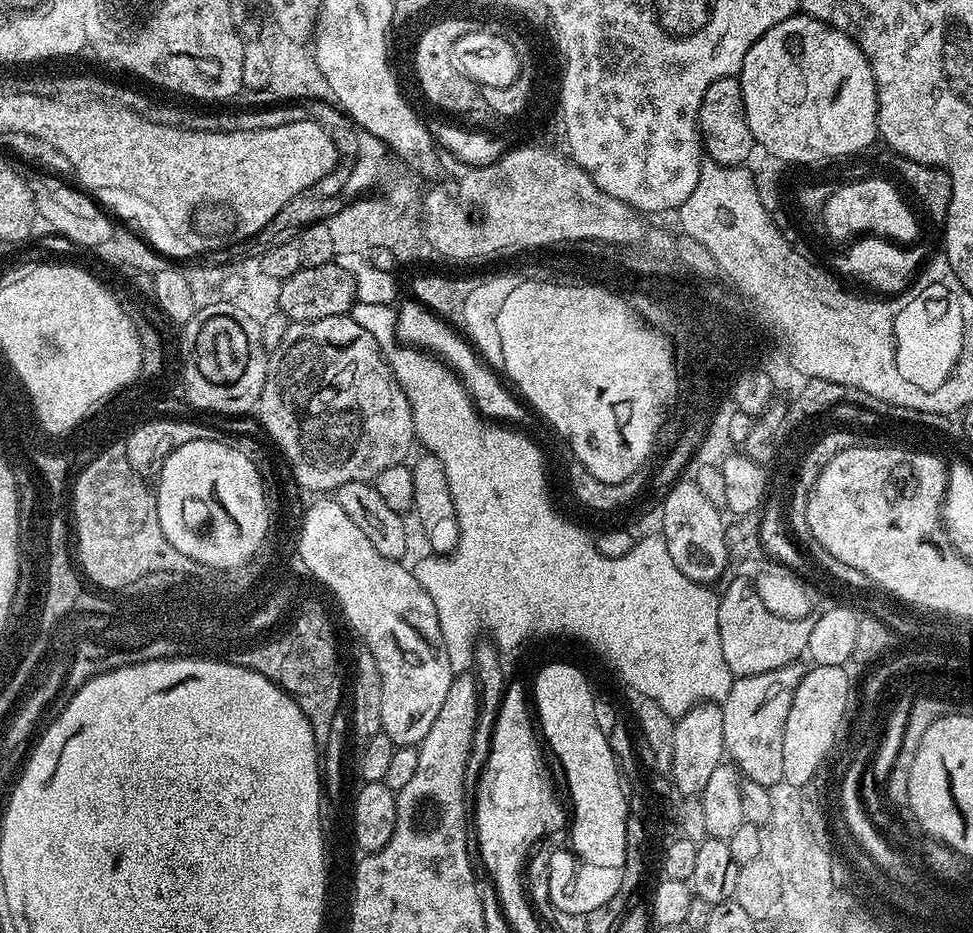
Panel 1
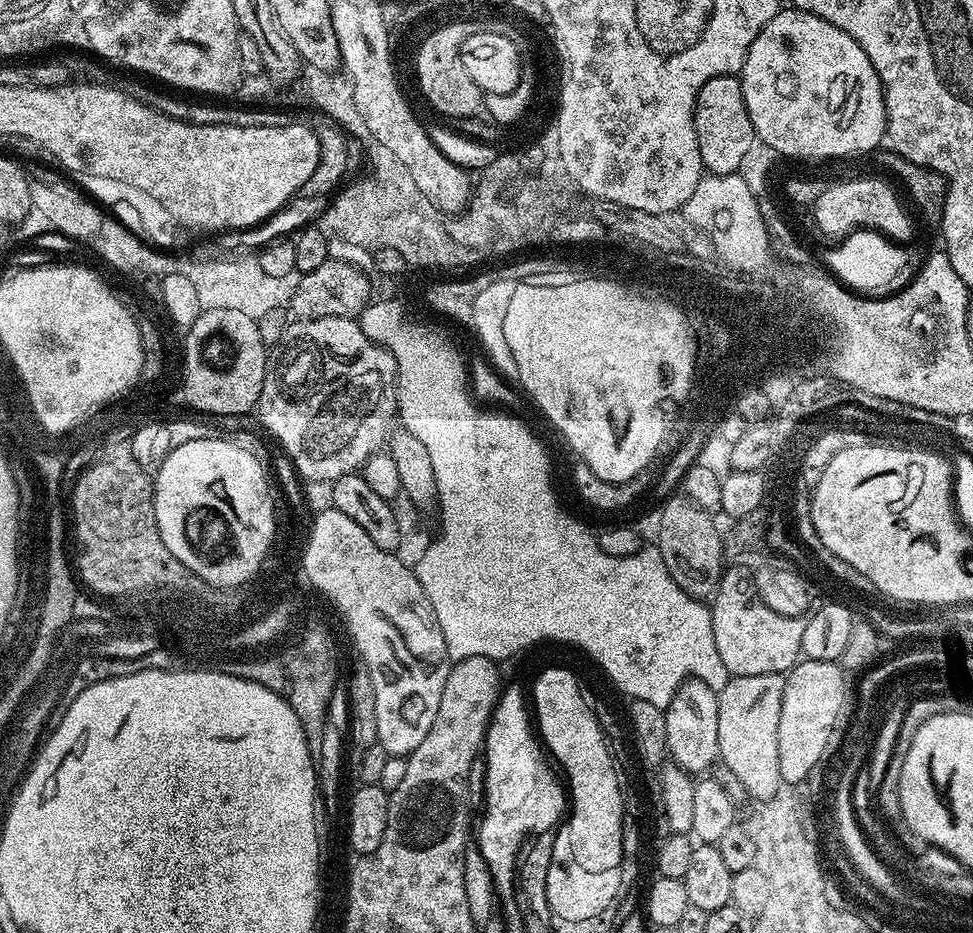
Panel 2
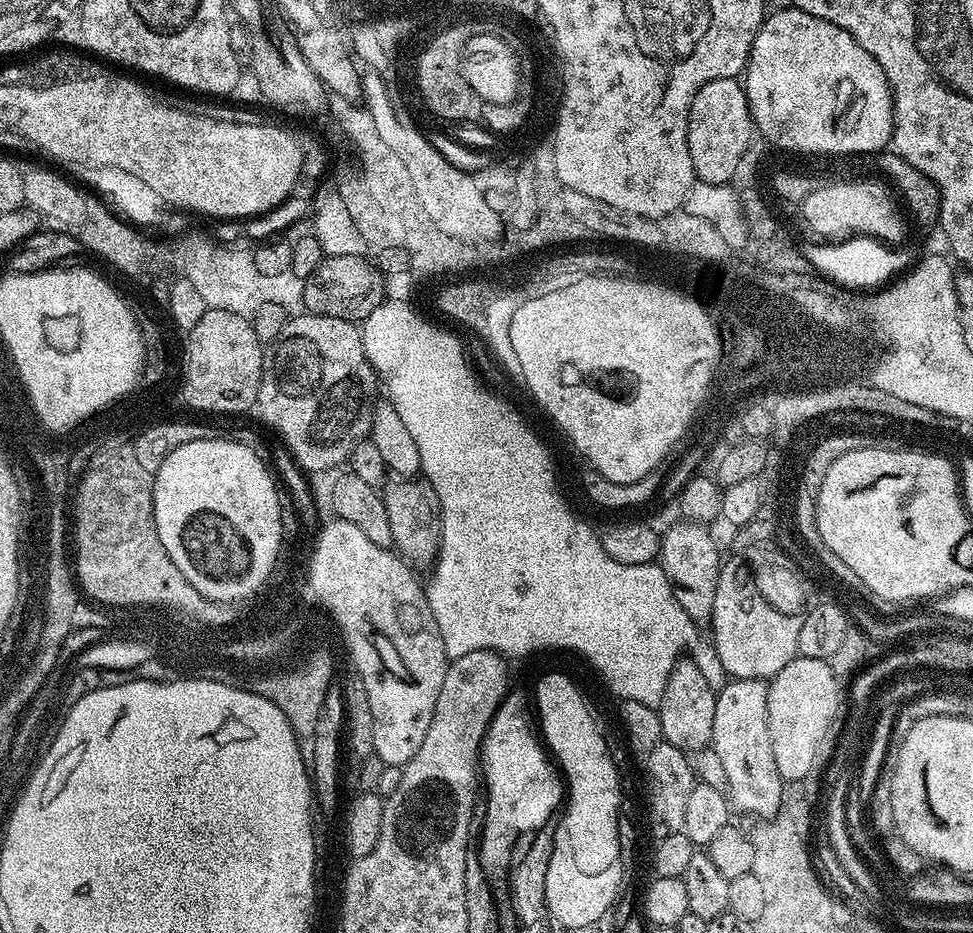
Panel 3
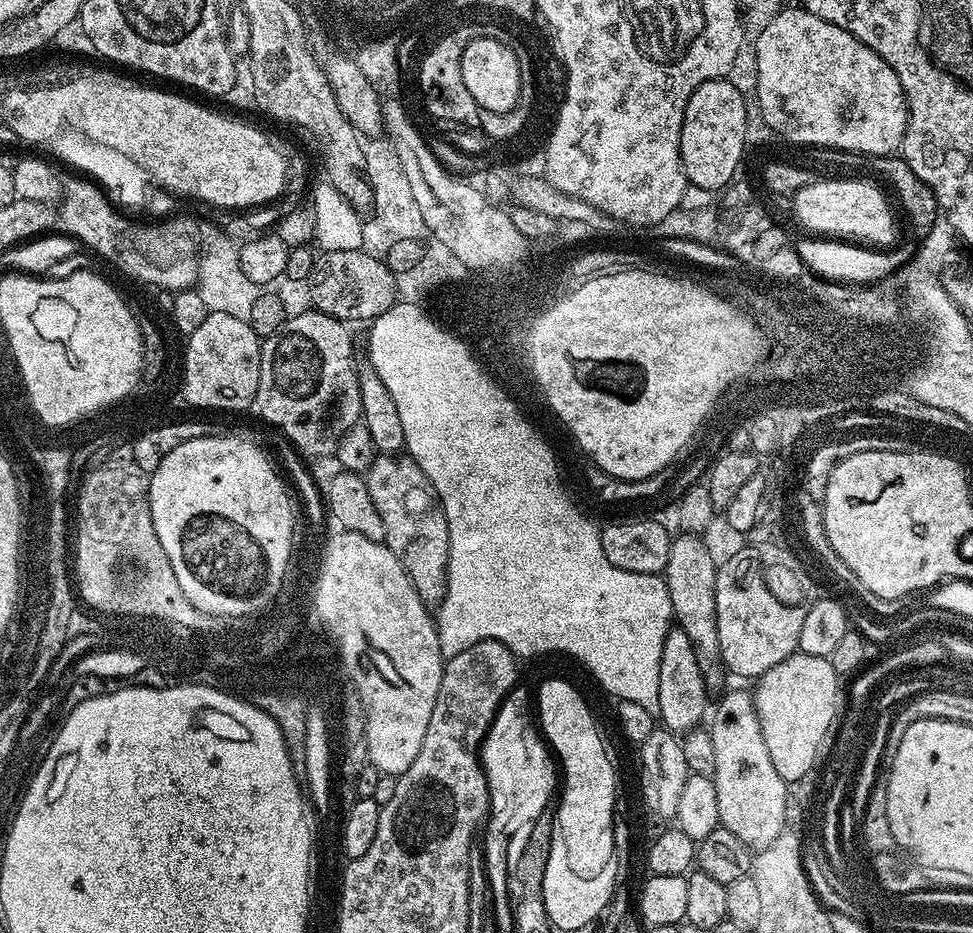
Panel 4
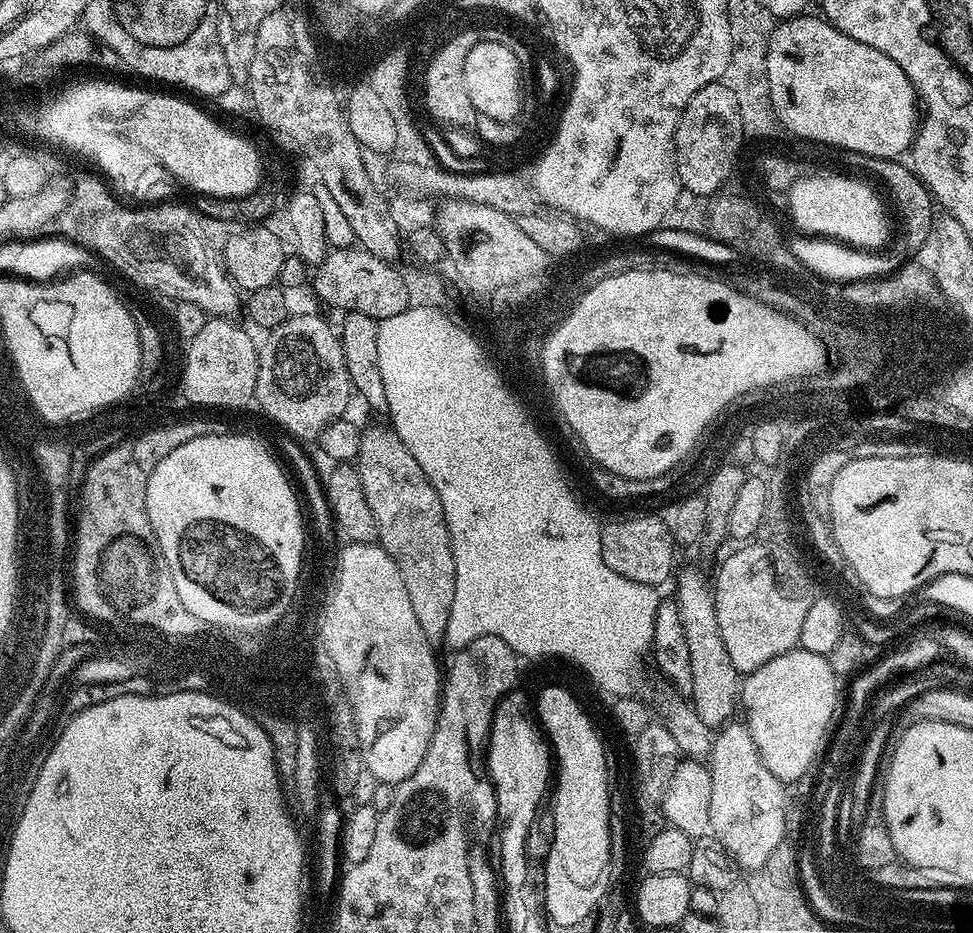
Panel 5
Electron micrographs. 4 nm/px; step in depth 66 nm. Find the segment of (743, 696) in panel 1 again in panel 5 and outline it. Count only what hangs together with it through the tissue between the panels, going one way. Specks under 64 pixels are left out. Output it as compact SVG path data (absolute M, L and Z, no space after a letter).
M734 723L724 724L712 741L710 832L722 842L722 846L741 869L760 870L784 836L786 820L776 808L785 802L785 785L778 778L774 778L770 770L766 770L750 738L747 724Z

